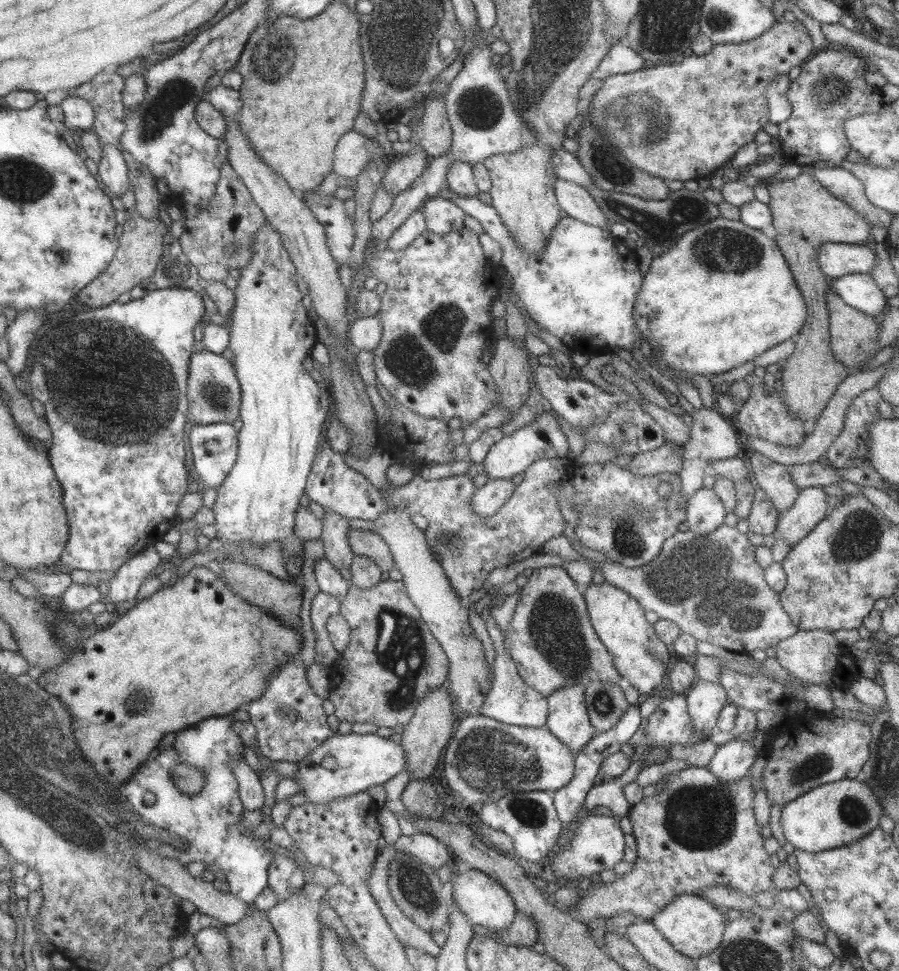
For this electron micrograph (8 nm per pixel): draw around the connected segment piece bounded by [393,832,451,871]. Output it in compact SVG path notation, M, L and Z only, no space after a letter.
M416 832L411 836L400 835L393 844L395 853L415 858L435 871L449 860L450 850L439 840L426 833Z

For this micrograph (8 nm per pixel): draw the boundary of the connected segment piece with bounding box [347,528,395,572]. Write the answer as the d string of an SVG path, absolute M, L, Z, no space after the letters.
M349 528L347 530L347 546L351 547L353 554L367 556L382 572L388 572L395 568L387 544L375 532Z

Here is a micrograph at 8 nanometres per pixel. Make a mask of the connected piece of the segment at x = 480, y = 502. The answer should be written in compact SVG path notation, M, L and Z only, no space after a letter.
M488 479L471 495L471 510L479 518L487 518L505 504L515 488L510 479Z

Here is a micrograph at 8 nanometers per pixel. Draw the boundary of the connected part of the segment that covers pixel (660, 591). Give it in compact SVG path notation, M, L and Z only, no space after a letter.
M721 524L708 534L696 535L691 531L677 531L667 537L651 562L627 568L606 559L604 562L588 560L589 568L600 568L608 584L632 596L644 611L653 611L659 619L675 623L681 633L693 636L696 641L709 642L733 653L750 653L774 647L780 640L793 636L798 630L789 615L781 608L779 593L764 582L764 570L755 561L754 546L735 527Z

